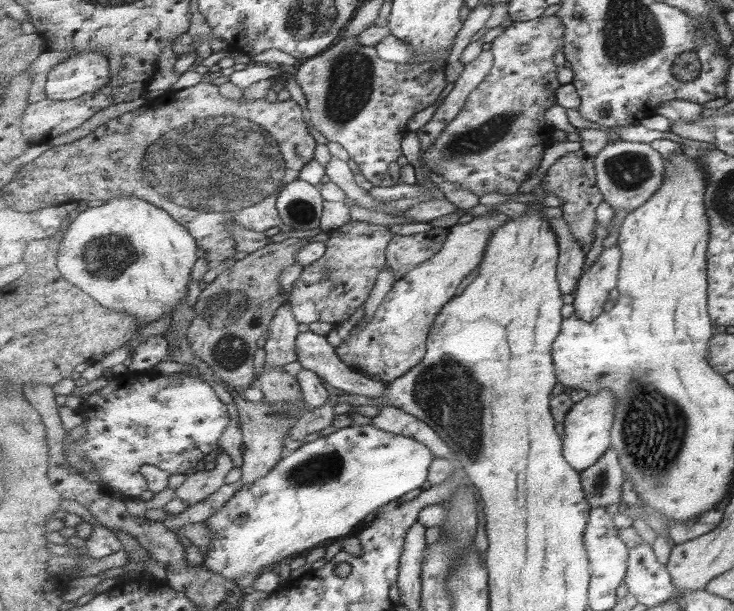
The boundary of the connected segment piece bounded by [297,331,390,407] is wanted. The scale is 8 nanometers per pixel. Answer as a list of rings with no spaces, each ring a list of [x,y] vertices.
[[[310,331],[301,332],[297,338],[297,351],[299,354],[298,362],[302,365],[302,369],[308,369],[317,373],[330,389],[377,399],[380,402],[380,404],[377,404],[377,407],[390,405],[384,398],[384,395],[387,394],[387,385],[377,382],[377,380],[372,380],[372,378],[367,378],[364,374],[347,366],[347,363],[343,362],[342,358],[339,358],[336,348],[333,348],[327,342],[326,337]]]

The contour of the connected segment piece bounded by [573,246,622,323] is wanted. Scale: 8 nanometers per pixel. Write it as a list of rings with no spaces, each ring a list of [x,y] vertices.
[[[618,246],[605,248],[599,259],[583,274],[574,294],[574,316],[591,323],[605,313],[609,294],[618,286],[622,254]]]

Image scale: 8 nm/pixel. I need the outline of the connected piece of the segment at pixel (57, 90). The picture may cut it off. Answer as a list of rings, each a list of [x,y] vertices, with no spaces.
[[[97,52],[74,54],[48,73],[46,93],[51,100],[71,100],[101,90],[109,80],[107,56]]]

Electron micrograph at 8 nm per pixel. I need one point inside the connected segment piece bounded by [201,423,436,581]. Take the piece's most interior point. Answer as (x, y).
(321, 491)

